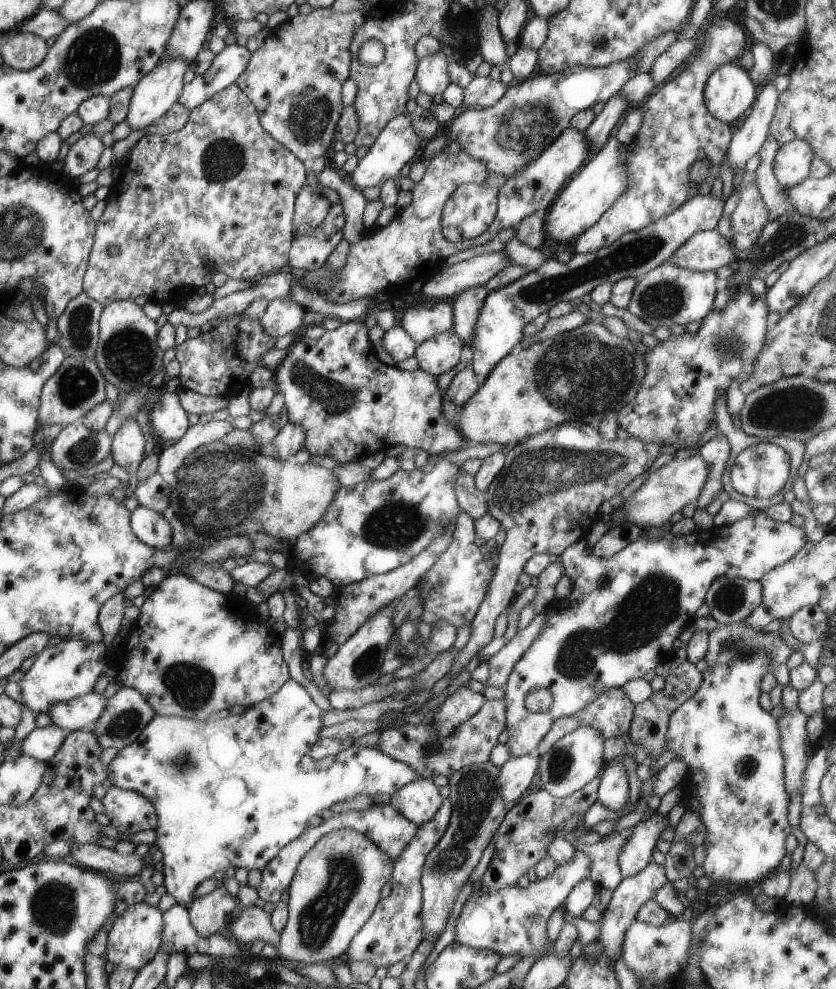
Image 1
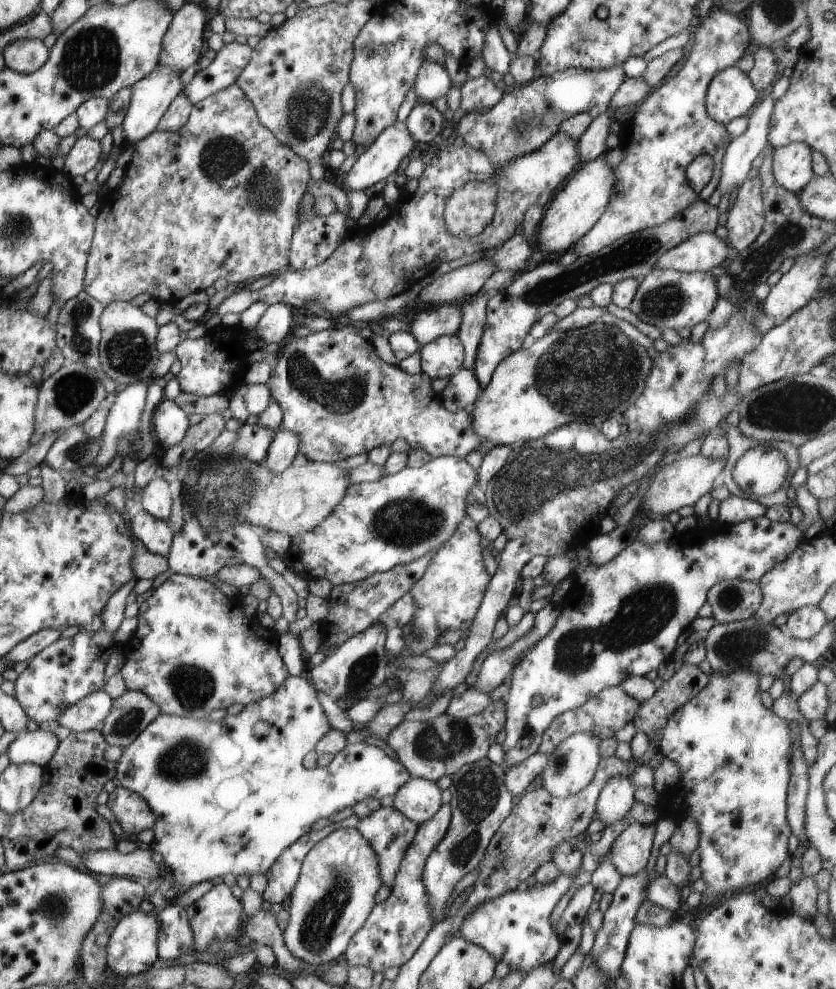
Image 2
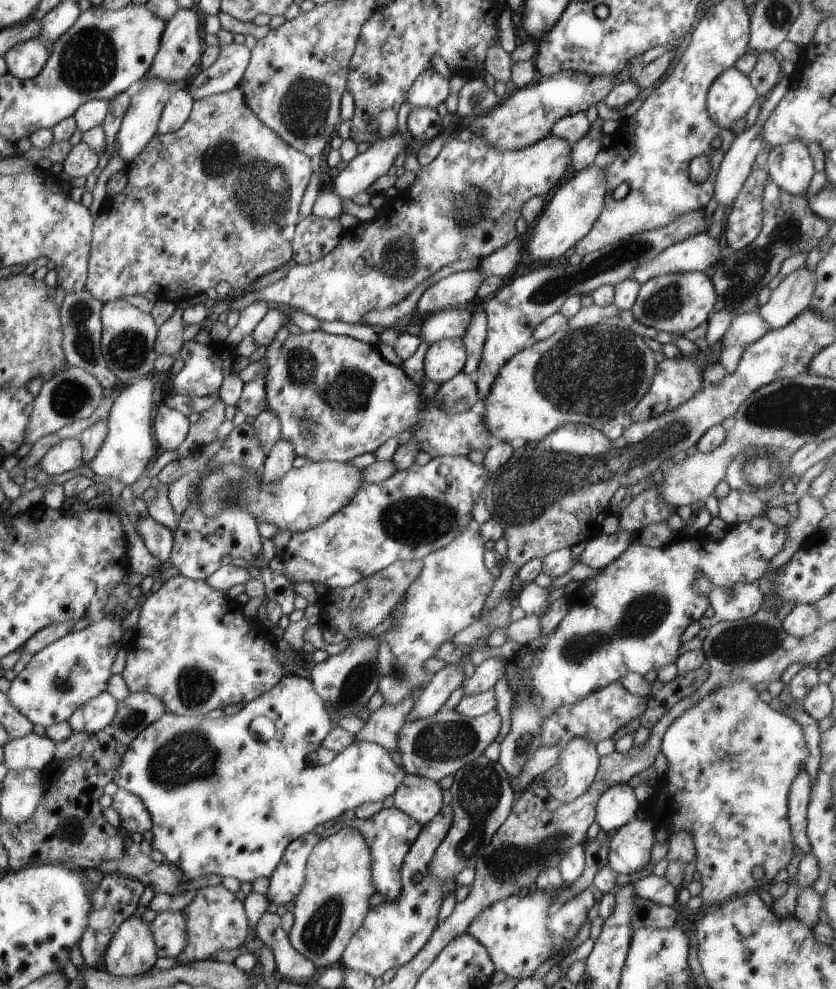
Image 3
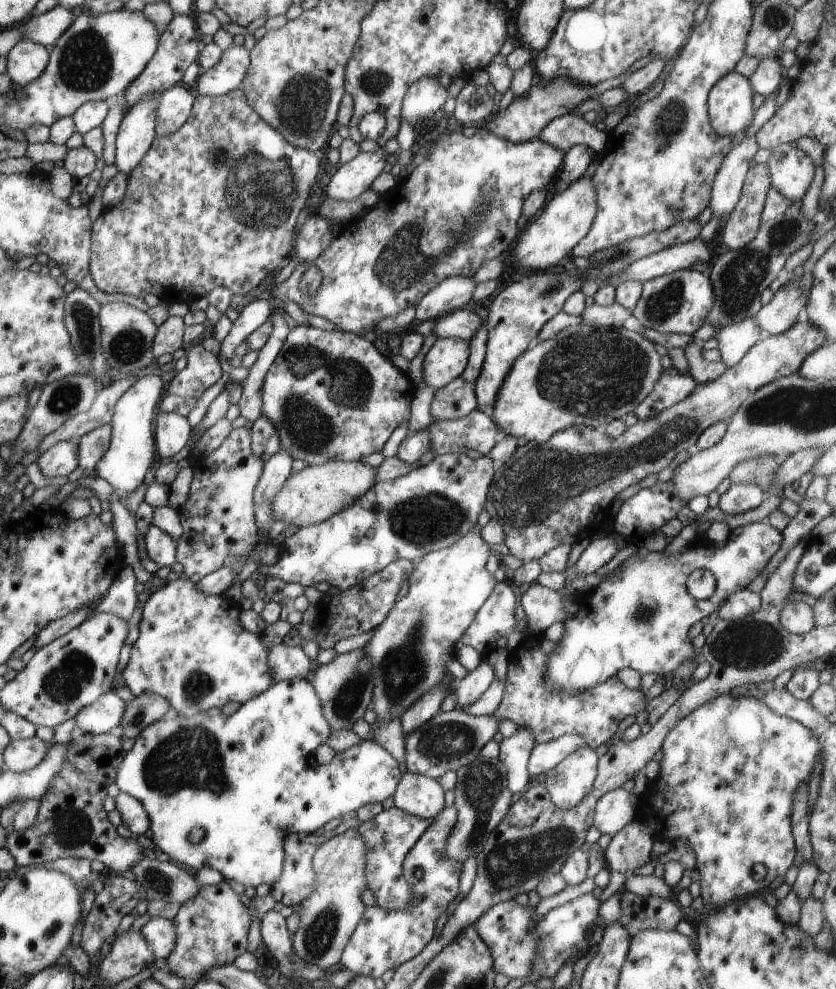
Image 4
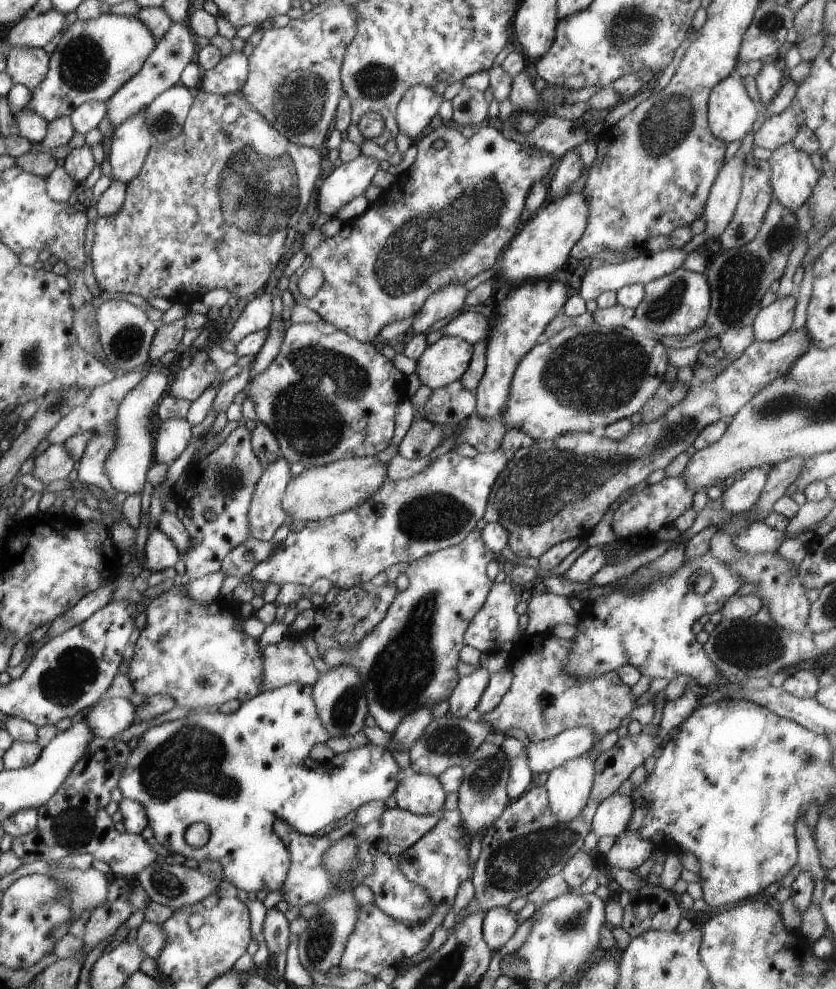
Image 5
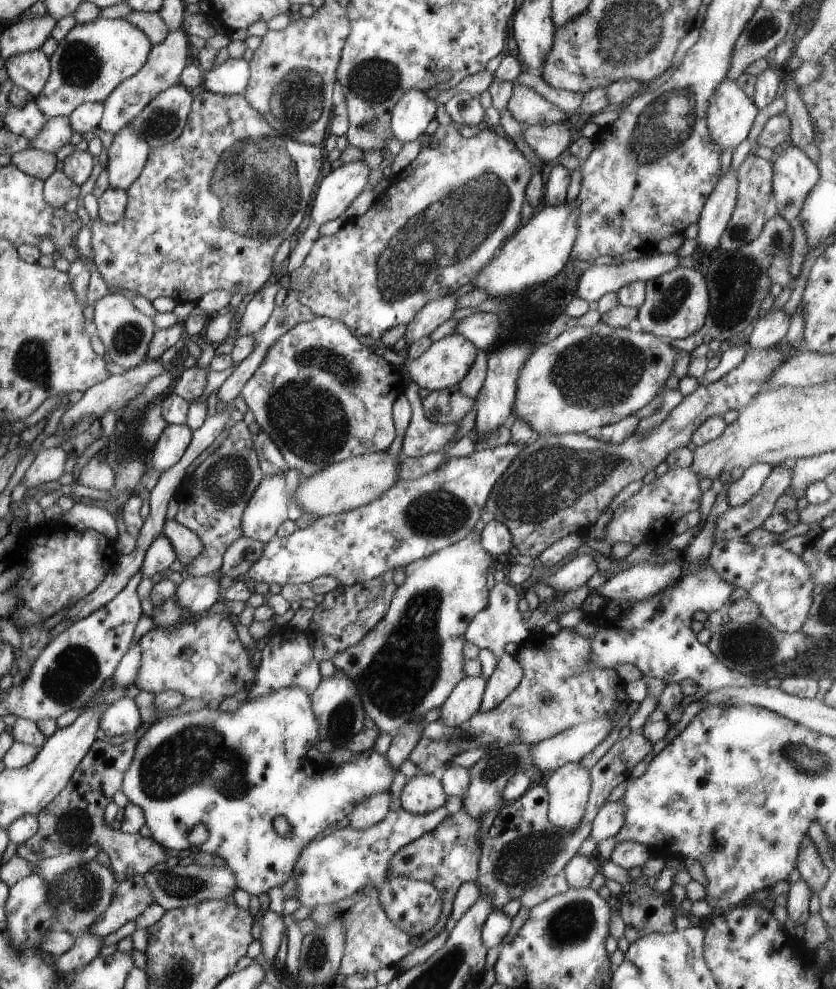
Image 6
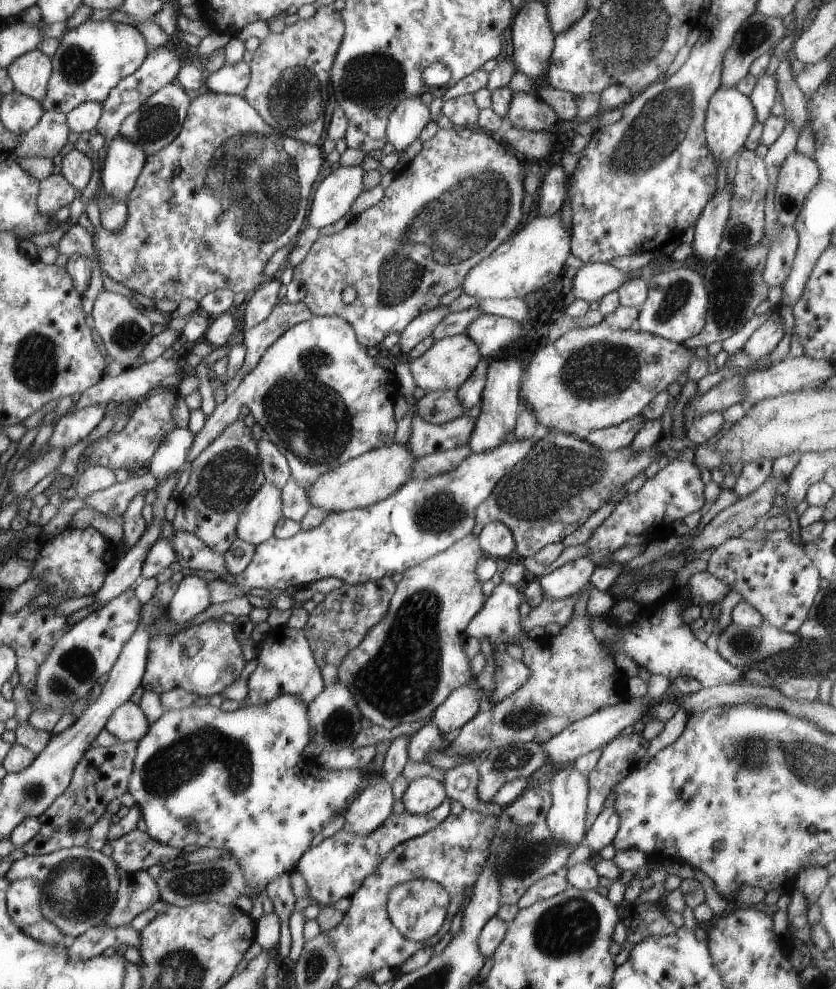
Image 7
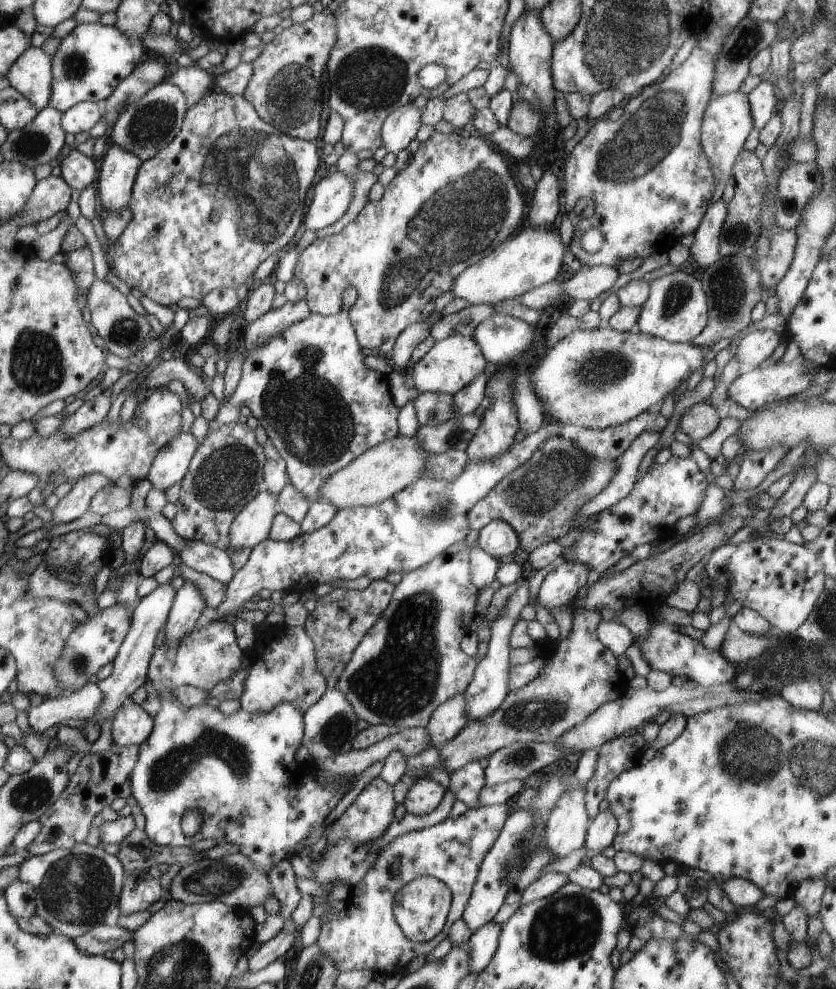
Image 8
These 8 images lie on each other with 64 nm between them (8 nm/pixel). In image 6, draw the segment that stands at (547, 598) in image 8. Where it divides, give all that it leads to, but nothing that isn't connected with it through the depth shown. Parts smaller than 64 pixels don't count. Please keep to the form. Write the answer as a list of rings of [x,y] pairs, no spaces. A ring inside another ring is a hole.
[[[589,553],[577,555],[565,566],[561,566],[557,572],[540,580],[555,592],[566,593],[568,590],[576,589],[585,584],[598,571],[593,556]]]

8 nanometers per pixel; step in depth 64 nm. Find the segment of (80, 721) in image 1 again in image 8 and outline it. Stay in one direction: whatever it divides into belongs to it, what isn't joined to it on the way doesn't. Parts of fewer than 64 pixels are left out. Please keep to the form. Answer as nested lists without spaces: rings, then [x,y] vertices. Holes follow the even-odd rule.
[[[127,699],[115,713],[110,732],[117,746],[139,745],[153,728],[153,719],[140,707]]]

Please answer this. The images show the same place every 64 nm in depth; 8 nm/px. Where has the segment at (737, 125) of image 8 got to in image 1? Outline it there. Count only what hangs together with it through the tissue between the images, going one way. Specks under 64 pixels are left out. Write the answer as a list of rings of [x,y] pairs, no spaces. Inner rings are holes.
[[[735,61],[718,67],[707,78],[703,103],[712,118],[729,126],[753,104],[757,89]]]

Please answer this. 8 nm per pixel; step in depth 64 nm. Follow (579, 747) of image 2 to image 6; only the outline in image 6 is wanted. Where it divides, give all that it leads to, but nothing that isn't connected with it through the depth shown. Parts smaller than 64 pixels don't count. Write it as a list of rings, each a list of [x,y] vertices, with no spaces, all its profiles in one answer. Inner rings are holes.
[[[571,761],[554,769],[547,780],[547,820],[555,829],[577,830],[590,791],[589,771],[578,761]]]

